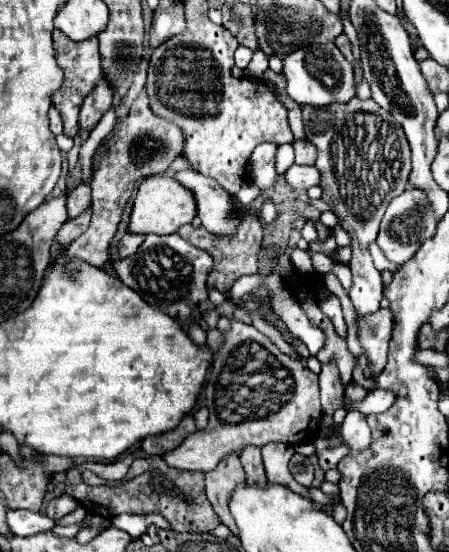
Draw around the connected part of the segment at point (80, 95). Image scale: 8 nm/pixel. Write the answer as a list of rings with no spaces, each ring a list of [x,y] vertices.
[[[54,30],[52,36],[54,36],[56,62],[58,62],[58,66],[64,72],[64,82],[52,94],[52,104],[60,112],[60,116],[64,120],[64,134],[68,134],[68,136],[74,138],[78,134],[78,114],[80,114],[80,106],[82,106],[86,94],[90,94],[90,90],[94,90],[98,78],[102,76],[100,52],[98,52],[98,38],[88,38],[86,42],[70,42],[70,38],[66,38],[58,30]]]

